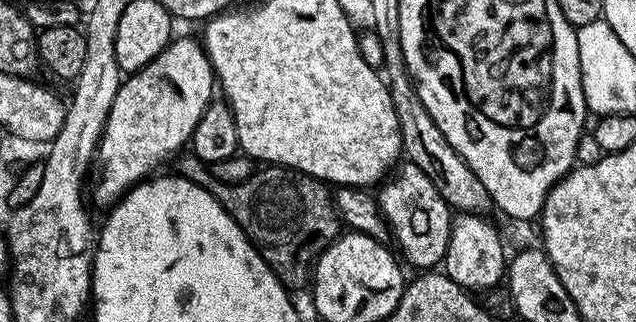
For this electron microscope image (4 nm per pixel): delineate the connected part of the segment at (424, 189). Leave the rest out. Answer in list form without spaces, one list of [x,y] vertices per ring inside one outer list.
[[[401,163],[379,185],[378,203],[391,239],[396,239],[400,247],[402,260],[404,255],[403,263],[413,264],[416,270],[435,269],[443,261],[446,246],[450,246],[454,212],[440,197],[438,190],[434,190],[434,182],[430,182],[430,178],[426,178],[418,166]]]

